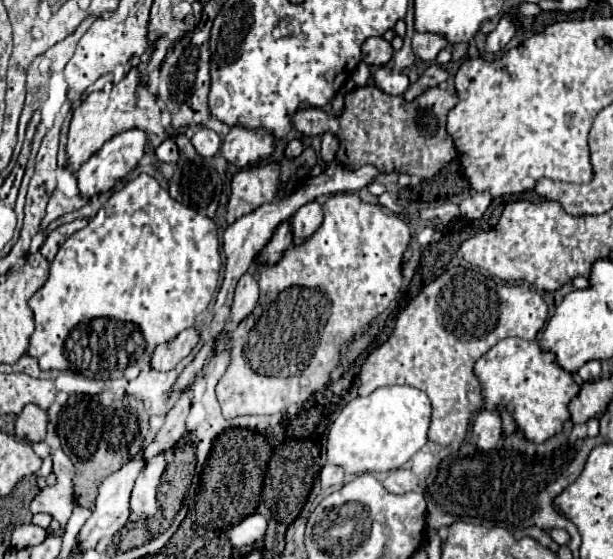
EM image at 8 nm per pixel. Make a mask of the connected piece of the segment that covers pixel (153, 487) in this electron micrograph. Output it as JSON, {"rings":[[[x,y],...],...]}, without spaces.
{"rings":[[[155,456],[147,468],[137,476],[133,492],[131,492],[131,512],[135,514],[147,514],[153,516],[157,512],[157,486],[159,486],[159,478],[163,474],[167,466],[167,458],[165,456]]]}

